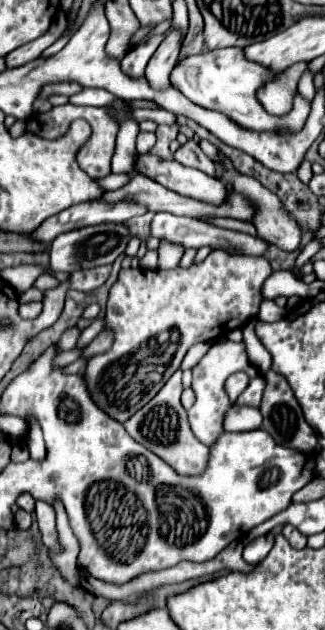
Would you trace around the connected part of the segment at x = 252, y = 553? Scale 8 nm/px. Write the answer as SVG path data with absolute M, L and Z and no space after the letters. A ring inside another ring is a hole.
M265 534L265 536L259 536L255 540L251 540L245 550L243 550L243 560L247 564L259 564L267 554L269 550L273 548L273 534Z

